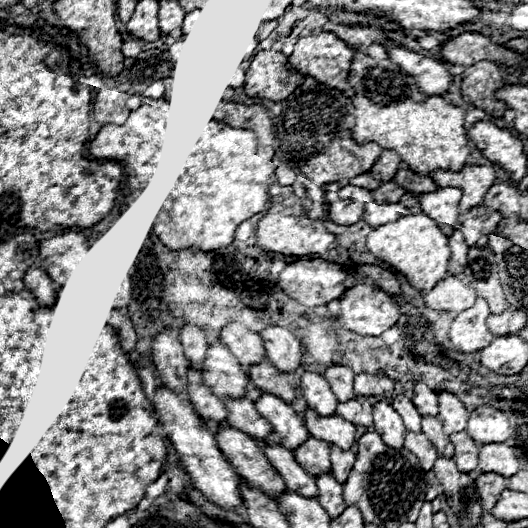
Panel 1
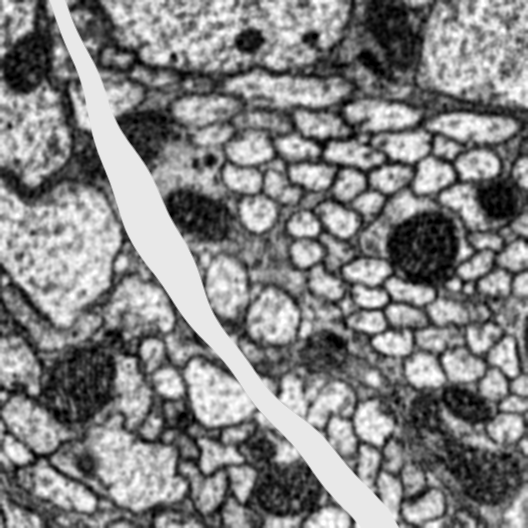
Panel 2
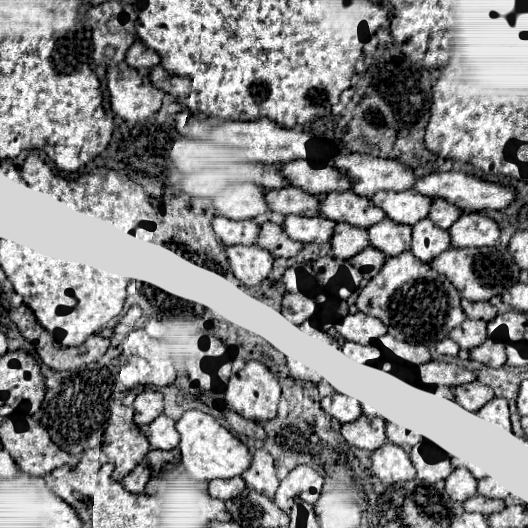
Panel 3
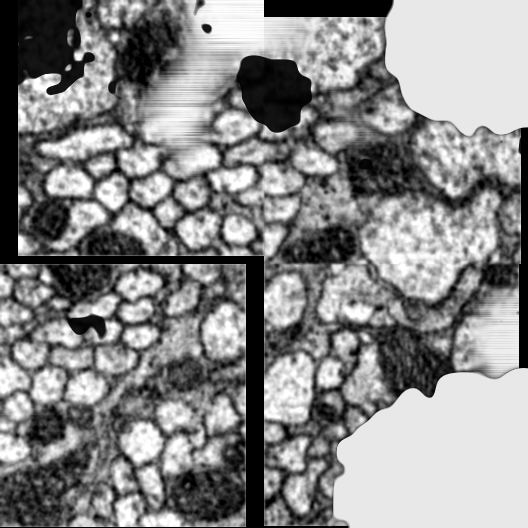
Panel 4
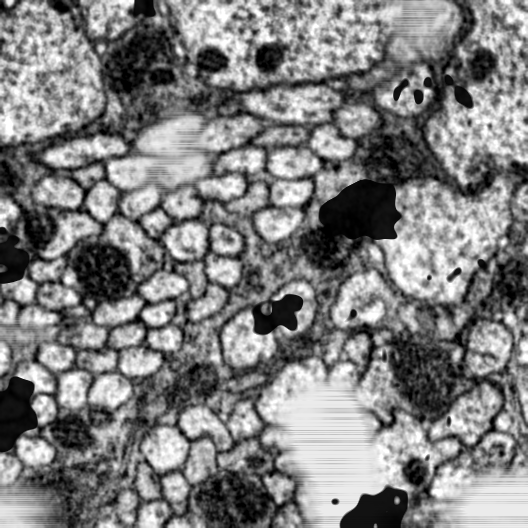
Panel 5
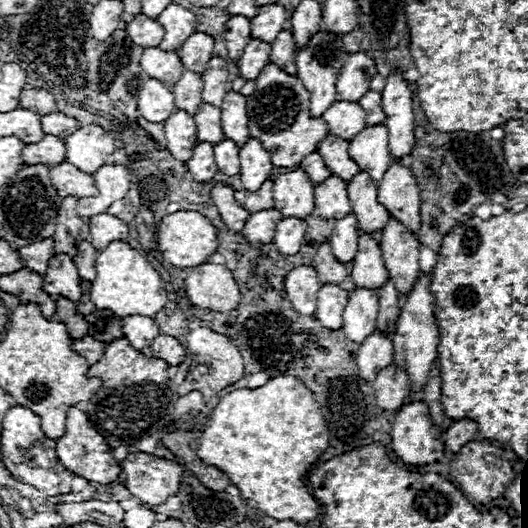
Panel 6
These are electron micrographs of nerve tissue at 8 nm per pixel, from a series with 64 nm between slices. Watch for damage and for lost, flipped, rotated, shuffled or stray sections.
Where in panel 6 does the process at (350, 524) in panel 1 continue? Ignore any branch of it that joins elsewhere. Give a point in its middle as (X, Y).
(345, 120)

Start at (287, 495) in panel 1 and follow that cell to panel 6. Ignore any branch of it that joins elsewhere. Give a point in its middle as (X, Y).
(369, 149)

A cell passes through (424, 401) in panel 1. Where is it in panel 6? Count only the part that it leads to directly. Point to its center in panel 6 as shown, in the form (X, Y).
(201, 168)

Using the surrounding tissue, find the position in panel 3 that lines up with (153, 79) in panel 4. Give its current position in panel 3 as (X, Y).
(386, 124)

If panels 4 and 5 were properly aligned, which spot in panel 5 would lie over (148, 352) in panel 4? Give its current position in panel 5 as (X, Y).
(167, 354)

